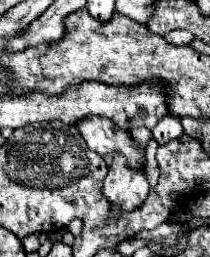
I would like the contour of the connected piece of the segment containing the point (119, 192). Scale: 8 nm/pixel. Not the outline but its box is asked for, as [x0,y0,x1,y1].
[102,155,148,219]

